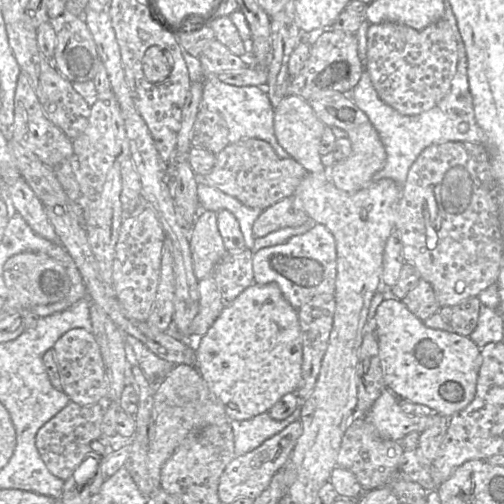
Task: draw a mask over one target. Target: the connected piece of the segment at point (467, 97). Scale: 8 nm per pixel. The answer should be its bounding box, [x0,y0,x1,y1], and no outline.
[350,31,486,187]

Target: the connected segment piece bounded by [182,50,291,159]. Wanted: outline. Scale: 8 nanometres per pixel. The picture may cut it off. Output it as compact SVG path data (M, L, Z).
M182 50L183 58L192 83L202 81L203 93L200 110L190 136L191 147L202 148L213 154L221 152L229 143L243 139L266 141L280 159L291 156L279 144L274 131L275 108L271 105L264 88L257 86L235 86L220 81L216 76L205 76L198 57Z

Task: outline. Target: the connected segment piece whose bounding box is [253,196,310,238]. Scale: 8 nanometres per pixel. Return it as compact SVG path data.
M292 196L263 210L253 224L253 233L256 238L262 238L282 228L301 226L308 220L308 215Z

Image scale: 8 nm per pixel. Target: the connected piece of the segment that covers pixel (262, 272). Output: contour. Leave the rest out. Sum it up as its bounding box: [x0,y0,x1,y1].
[253,224,337,310]

